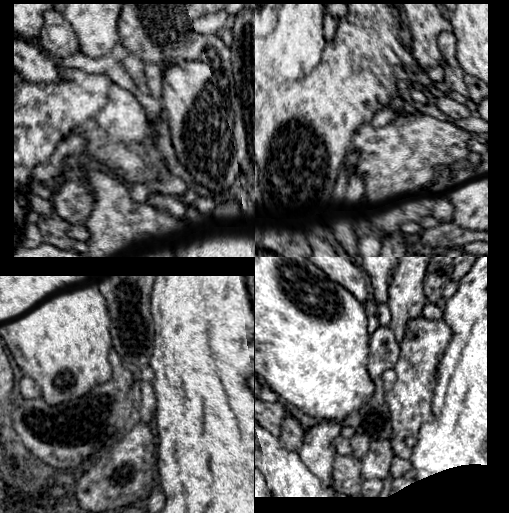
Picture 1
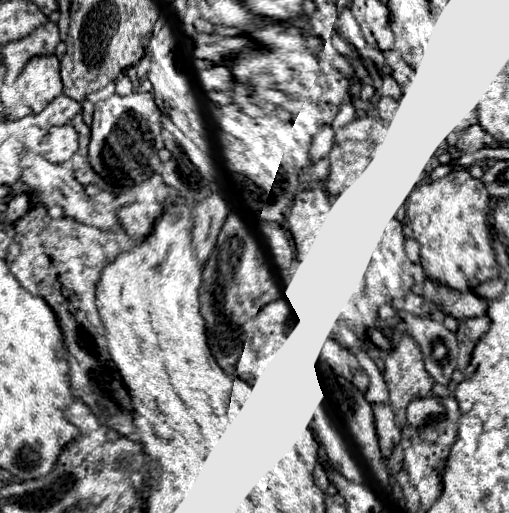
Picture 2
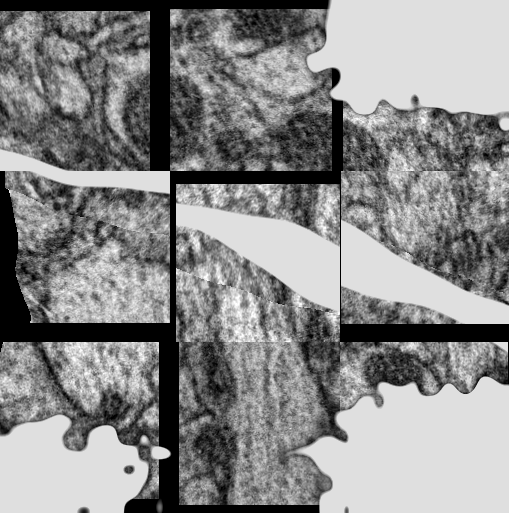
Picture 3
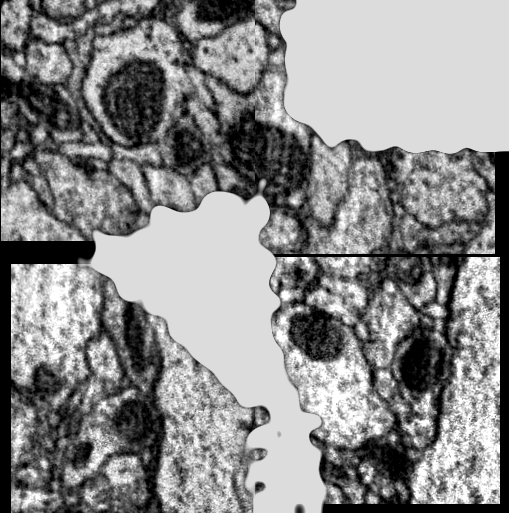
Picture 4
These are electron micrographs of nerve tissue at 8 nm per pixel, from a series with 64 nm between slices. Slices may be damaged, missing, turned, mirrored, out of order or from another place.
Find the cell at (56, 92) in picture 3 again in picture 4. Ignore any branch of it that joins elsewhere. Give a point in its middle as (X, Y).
(50, 64)

